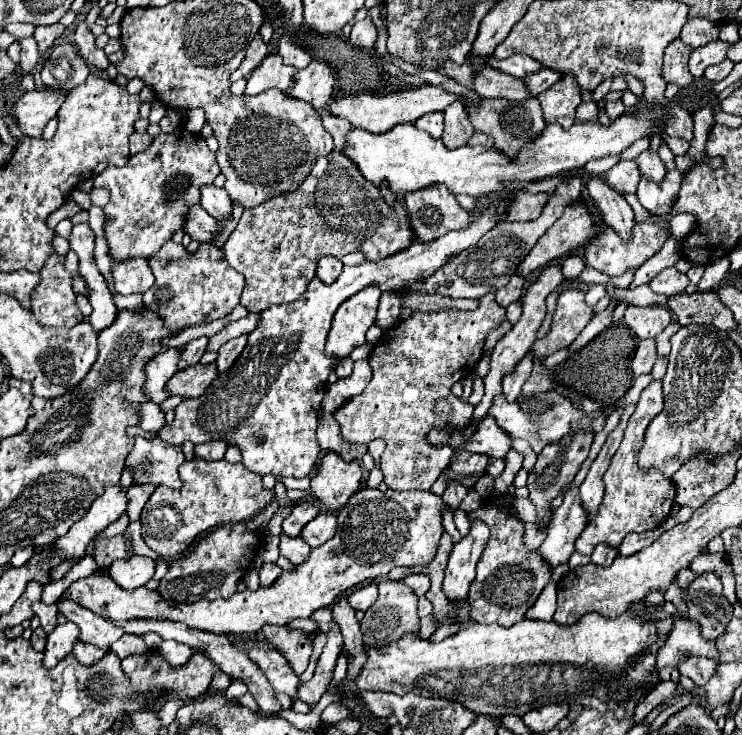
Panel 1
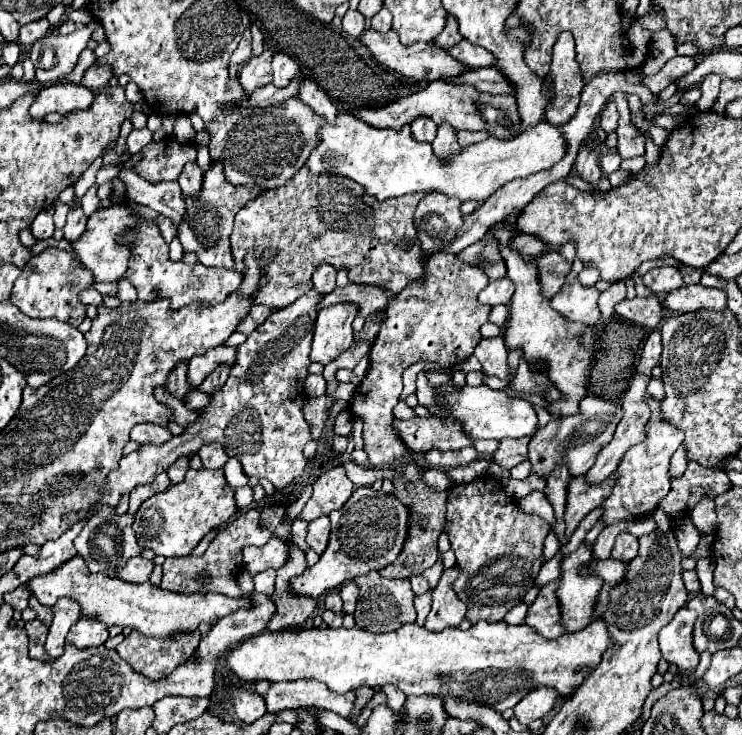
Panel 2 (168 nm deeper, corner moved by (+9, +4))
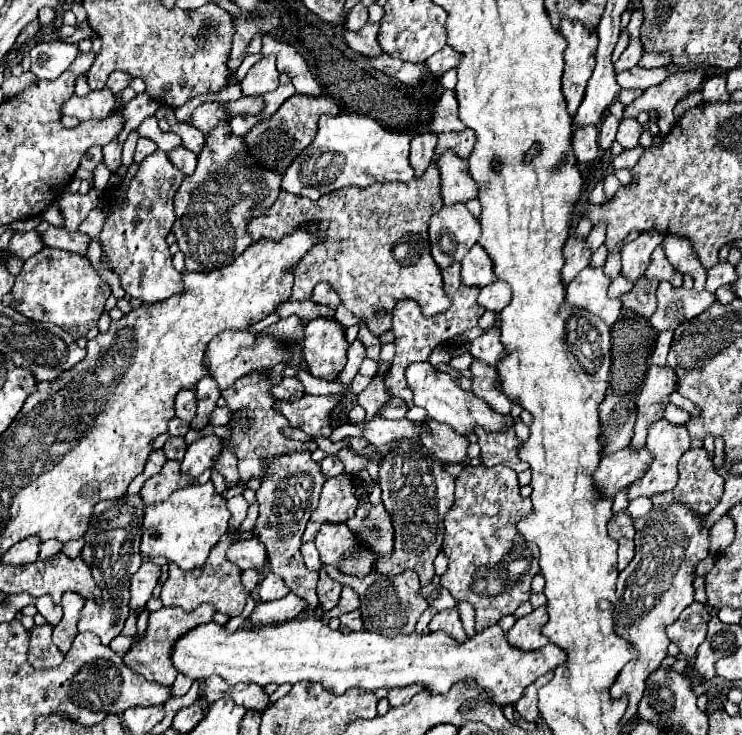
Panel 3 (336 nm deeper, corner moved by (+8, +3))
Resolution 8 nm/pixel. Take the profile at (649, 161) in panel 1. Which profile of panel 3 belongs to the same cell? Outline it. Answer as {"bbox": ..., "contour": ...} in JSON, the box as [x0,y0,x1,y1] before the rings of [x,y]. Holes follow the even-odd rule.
{"bbox":[617,119,643,149],"contour":[[[623,119],[621,125],[619,125],[619,131],[617,131],[617,141],[625,147],[625,149],[631,149],[639,143],[639,137],[643,133],[643,127],[639,125],[637,119]]]}

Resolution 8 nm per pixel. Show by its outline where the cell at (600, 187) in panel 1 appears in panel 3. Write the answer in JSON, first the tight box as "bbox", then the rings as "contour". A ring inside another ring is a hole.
{"bbox":[573,125,599,163],"contour":[[[595,125],[577,127],[577,133],[573,133],[573,151],[579,163],[589,163],[597,157],[597,151],[599,151],[597,133],[599,129]]]}

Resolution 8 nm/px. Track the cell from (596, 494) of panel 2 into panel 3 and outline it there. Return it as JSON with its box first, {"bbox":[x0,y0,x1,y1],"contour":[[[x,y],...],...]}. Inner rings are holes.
{"bbox":[593,447,653,497],"contour":[[[645,447],[639,451],[623,449],[617,453],[605,455],[593,477],[597,481],[599,491],[609,497],[609,495],[615,495],[617,491],[625,489],[633,481],[641,479],[645,475],[645,471],[649,469],[651,461],[653,461],[653,455]]]}

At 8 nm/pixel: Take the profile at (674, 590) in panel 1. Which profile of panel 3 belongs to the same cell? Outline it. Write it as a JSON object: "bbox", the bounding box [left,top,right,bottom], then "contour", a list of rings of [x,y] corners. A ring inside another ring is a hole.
{"bbox":[669,601,709,659],"contour":[[[695,601],[681,613],[681,617],[673,625],[669,625],[669,639],[679,645],[681,653],[685,653],[687,659],[693,659],[697,647],[705,641],[709,619],[709,609],[703,603]]]}

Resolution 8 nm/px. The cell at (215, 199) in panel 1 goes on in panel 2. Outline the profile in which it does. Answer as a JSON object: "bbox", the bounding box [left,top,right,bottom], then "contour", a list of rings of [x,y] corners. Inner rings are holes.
{"bbox":[178,164,204,198],"contour":[[[186,164],[178,182],[180,182],[180,188],[182,188],[184,196],[196,198],[196,196],[200,196],[202,180],[204,180],[204,172],[200,170],[200,166],[198,164]]]}

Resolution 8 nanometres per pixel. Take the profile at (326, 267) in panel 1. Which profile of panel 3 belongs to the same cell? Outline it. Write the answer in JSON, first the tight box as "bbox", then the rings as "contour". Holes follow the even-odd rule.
{"bbox":[311,283,339,309],"contour":[[[325,283],[317,285],[317,289],[311,295],[311,301],[317,303],[317,305],[327,305],[331,309],[337,309],[339,307],[337,293],[333,293],[333,289],[329,289],[329,285],[325,285]]]}

